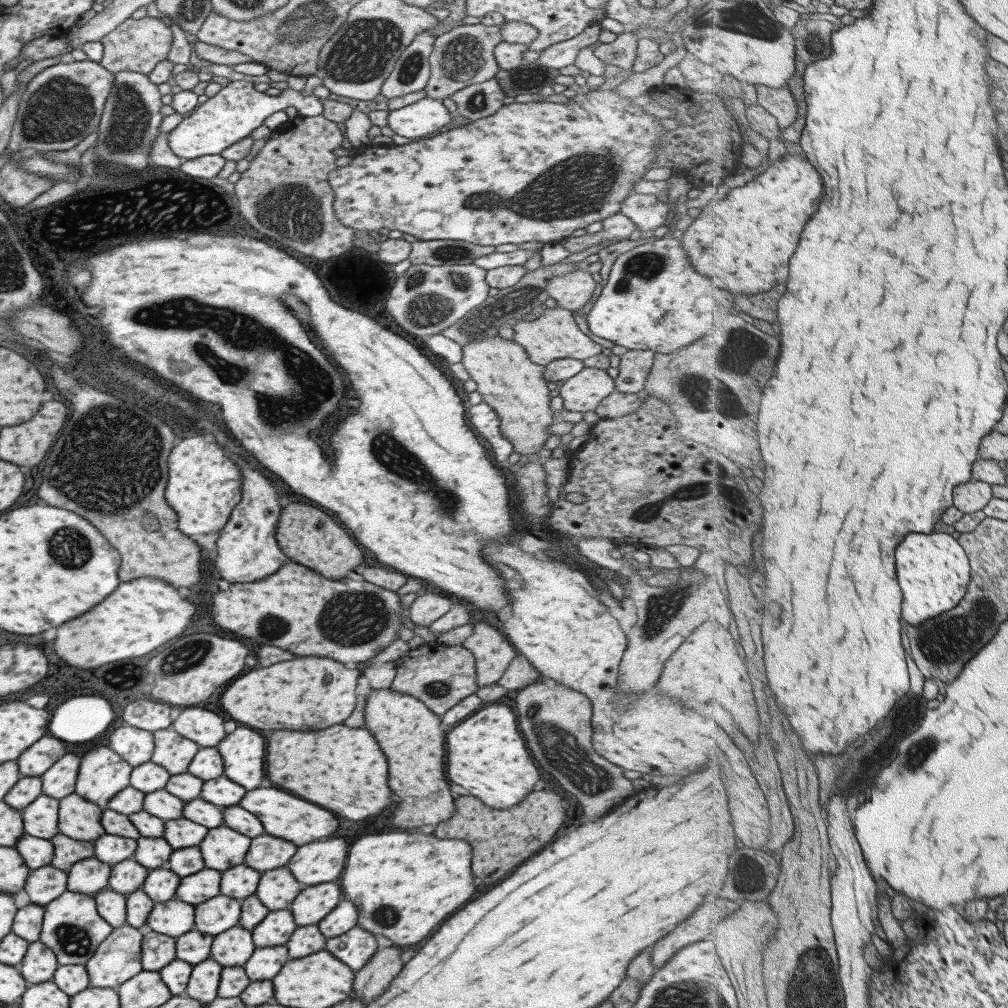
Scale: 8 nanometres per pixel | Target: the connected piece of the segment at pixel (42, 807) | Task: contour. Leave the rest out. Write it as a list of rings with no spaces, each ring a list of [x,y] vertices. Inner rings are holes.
[[[40,795],[21,810],[23,829],[36,838],[51,840],[59,833],[59,799]]]

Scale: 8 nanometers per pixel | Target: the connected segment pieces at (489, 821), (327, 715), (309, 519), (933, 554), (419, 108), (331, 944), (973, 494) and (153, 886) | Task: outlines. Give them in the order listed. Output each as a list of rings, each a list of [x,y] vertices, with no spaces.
[[[532,792],[524,798],[522,804],[512,806],[510,810],[492,810],[488,806],[484,806],[482,802],[478,802],[478,798],[474,796],[460,796],[456,800],[456,812],[450,820],[440,822],[438,828],[434,830],[434,836],[438,838],[462,838],[468,840],[474,848],[474,858],[472,858],[472,872],[474,876],[482,882],[482,884],[494,884],[498,880],[502,880],[508,870],[518,868],[524,860],[528,860],[530,856],[535,855],[542,846],[548,845],[558,832],[558,828],[562,826],[562,822],[566,820],[566,808],[562,806],[562,798],[554,792]]]
[[[296,658],[290,662],[278,662],[268,668],[252,670],[246,676],[234,680],[222,694],[222,708],[236,722],[242,722],[258,730],[324,730],[334,724],[342,724],[356,706],[356,680],[360,670],[348,670],[340,662],[330,658]]]
[[[290,504],[280,512],[275,537],[286,556],[330,580],[344,578],[364,562],[364,554],[354,540],[328,514],[306,504]]]
[[[946,532],[910,534],[898,548],[898,572],[906,590],[906,620],[912,624],[923,624],[954,610],[966,598],[974,579],[968,550],[959,542],[958,534]]]
[[[427,96],[404,108],[389,111],[387,126],[395,135],[420,140],[434,136],[442,126],[450,124],[452,118],[442,100]]]
[[[352,928],[342,936],[328,938],[325,949],[352,970],[360,970],[377,953],[378,942],[370,932],[362,928]]]
[[[983,481],[960,484],[954,491],[955,506],[964,514],[985,511],[994,500],[994,485]]]
[[[168,866],[150,870],[141,888],[155,903],[176,898],[181,878]]]

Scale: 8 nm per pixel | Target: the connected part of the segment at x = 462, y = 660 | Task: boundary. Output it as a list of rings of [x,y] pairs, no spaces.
[[[438,640],[426,642],[417,649],[410,649],[398,660],[391,689],[421,700],[434,714],[442,716],[477,691],[474,655],[462,645],[443,645]]]

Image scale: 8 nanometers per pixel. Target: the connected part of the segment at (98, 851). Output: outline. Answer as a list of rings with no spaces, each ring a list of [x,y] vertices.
[[[104,833],[94,841],[95,857],[109,865],[132,858],[137,847],[137,840]]]

